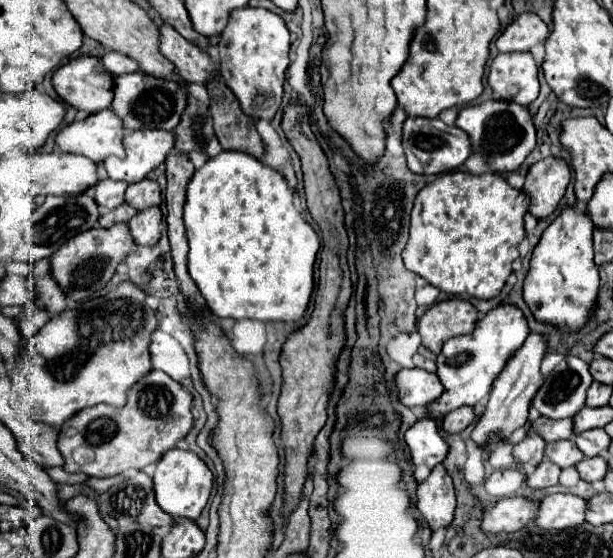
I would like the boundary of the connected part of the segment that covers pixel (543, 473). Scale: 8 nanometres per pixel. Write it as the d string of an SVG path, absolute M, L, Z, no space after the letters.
M543 459L537 465L537 469L531 475L527 475L527 485L533 489L545 489L551 485L557 485L559 473L561 473L561 469L555 463L551 463L549 459Z

